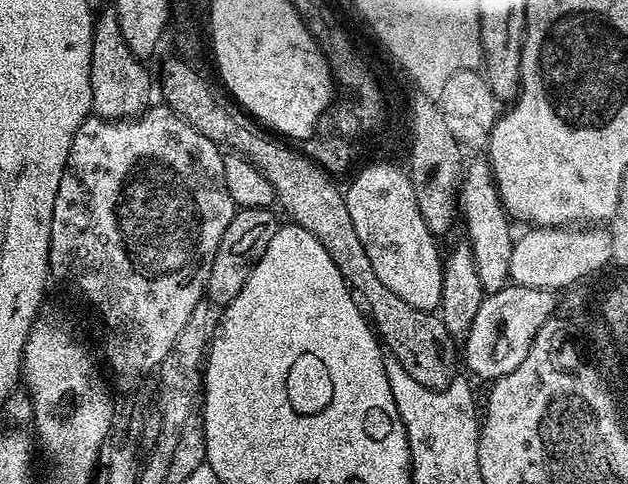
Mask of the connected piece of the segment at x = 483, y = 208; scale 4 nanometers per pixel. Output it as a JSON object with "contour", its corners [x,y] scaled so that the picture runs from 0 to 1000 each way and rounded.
{"contour":[[[756,326],[742,341],[732,382],[731,413],[734,446],[736,452],[740,450],[744,467],[744,498],[752,512],[752,525],[758,529],[764,583],[774,605],[795,601],[812,581],[814,521],[820,496],[811,471],[814,455],[793,405],[785,378],[785,355],[774,329]]]}

